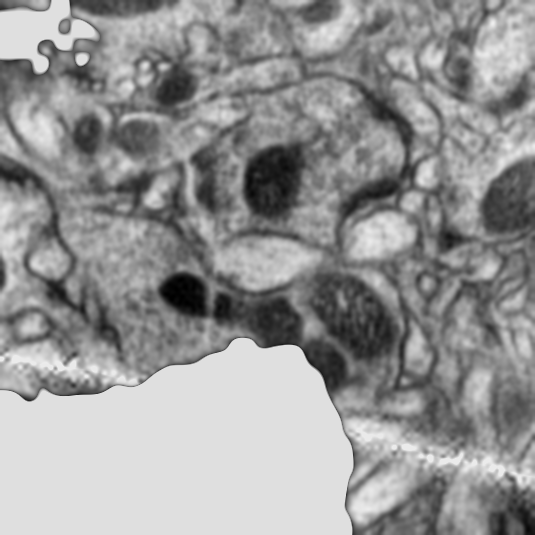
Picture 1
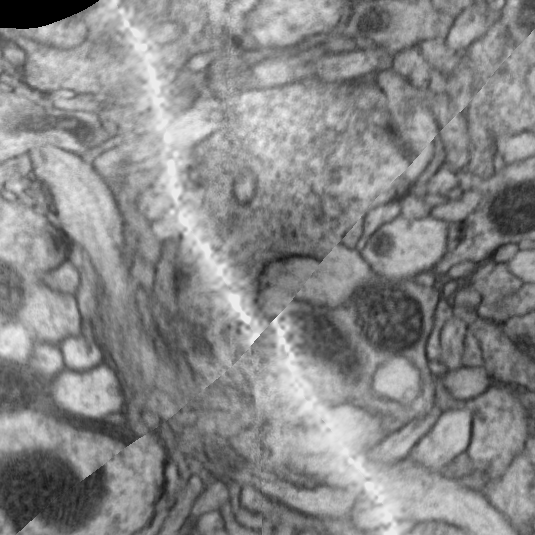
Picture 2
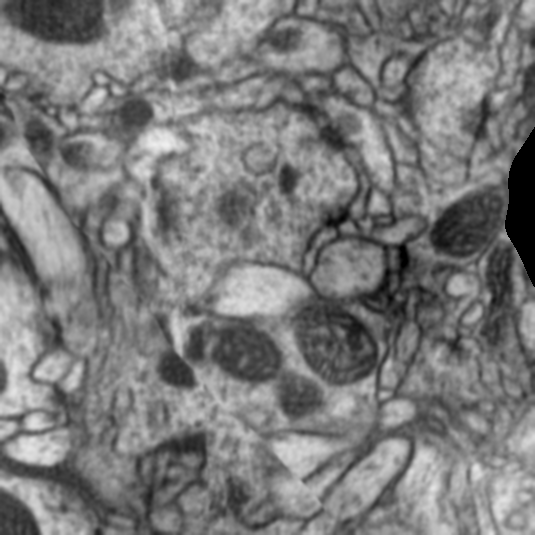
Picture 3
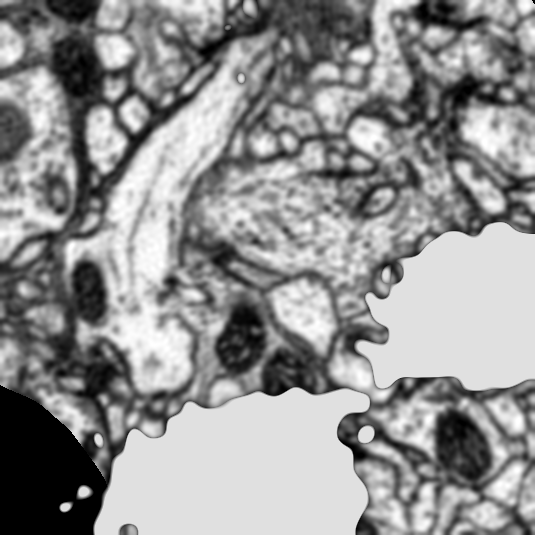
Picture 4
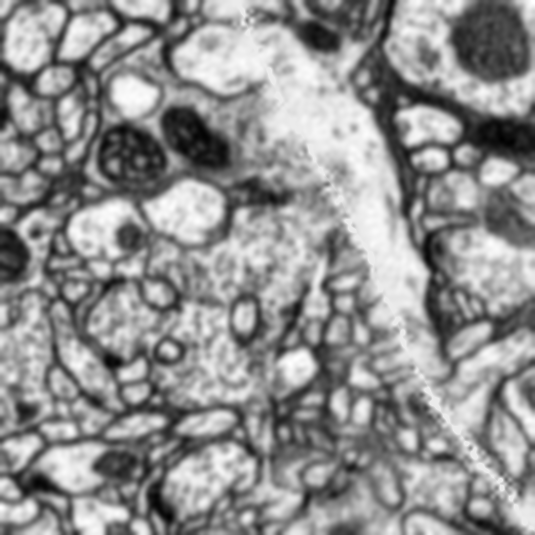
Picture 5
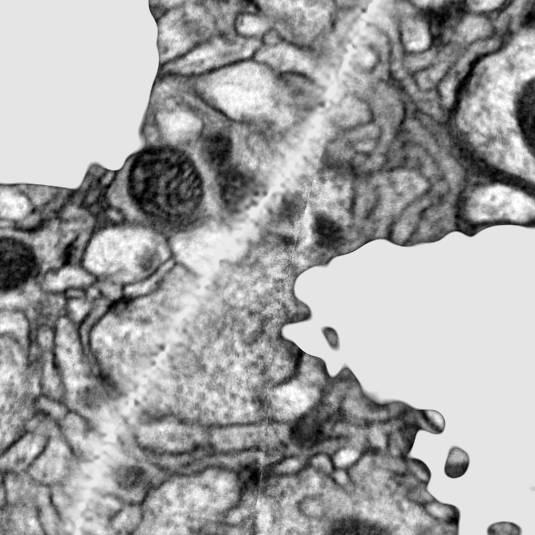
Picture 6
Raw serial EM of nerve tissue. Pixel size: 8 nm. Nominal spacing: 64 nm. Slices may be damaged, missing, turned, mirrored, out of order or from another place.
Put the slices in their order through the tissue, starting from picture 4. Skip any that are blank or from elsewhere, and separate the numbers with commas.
4, 5, 2, 6, 3, 1

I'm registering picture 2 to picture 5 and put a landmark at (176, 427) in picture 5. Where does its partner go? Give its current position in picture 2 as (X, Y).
(328, 60)

